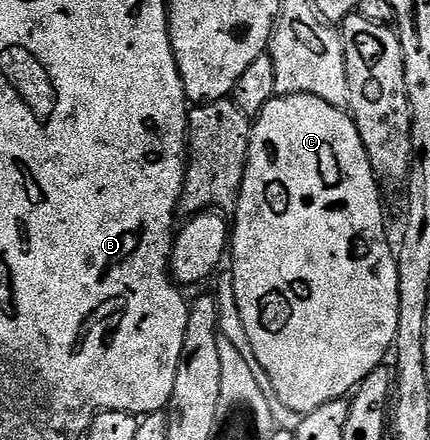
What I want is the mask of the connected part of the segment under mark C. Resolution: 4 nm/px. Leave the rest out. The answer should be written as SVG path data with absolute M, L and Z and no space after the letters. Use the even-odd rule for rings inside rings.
M307 93L306 95L290 95L289 97L281 97L279 95L272 98L272 101L266 105L262 112L255 114L254 124L252 127L251 149L248 152L248 166L244 172L244 182L240 188L240 196L238 198L238 208L235 210L236 221L234 217L234 240L230 245L230 253L234 258L236 256L236 305L240 308L240 321L244 324L244 333L248 336L248 341L252 344L252 353L256 356L255 364L264 368L264 373L268 376L268 381L272 384L271 392L276 392L275 400L285 405L290 412L295 415L303 415L305 413L313 413L318 411L322 406L329 405L332 401L338 401L347 398L349 394L355 390L357 385L362 383L362 379L366 379L366 375L370 375L385 360L384 357L389 356L390 350L396 344L396 332L398 331L398 267L396 266L397 254L394 252L394 245L388 242L388 229L384 226L384 205L380 202L380 185L378 174L372 169L372 164L368 158L366 147L362 143L362 139L358 135L358 127L352 122L351 116L341 106L326 103L326 99L318 99L314 95Z

